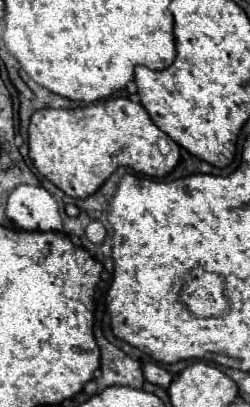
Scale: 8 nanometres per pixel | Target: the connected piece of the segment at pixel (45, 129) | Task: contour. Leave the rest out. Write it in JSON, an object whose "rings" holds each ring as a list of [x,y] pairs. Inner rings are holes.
{"rings":[[[111,97],[77,109],[41,109],[31,117],[27,143],[34,170],[45,175],[53,185],[57,185],[69,197],[79,197],[79,199],[93,195],[119,167],[131,167],[140,175],[155,178],[165,177],[179,163],[179,145],[171,141],[161,129],[157,129],[157,125],[151,121],[147,111],[139,103],[133,103],[127,97]],[[161,139],[165,139],[171,147],[167,155],[161,155],[159,151]]]}

